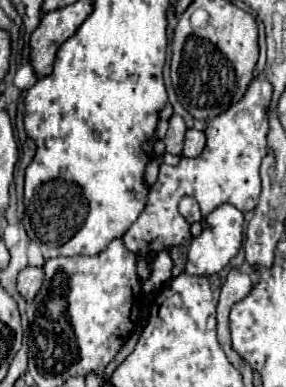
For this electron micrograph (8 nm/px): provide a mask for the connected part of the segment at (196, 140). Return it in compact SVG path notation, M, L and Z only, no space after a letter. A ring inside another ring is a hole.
M190 128L190 130L186 132L186 138L184 138L184 148L182 148L182 156L186 156L186 158L196 158L196 156L198 156L198 154L202 152L204 144L206 144L204 132L198 132L198 130Z

